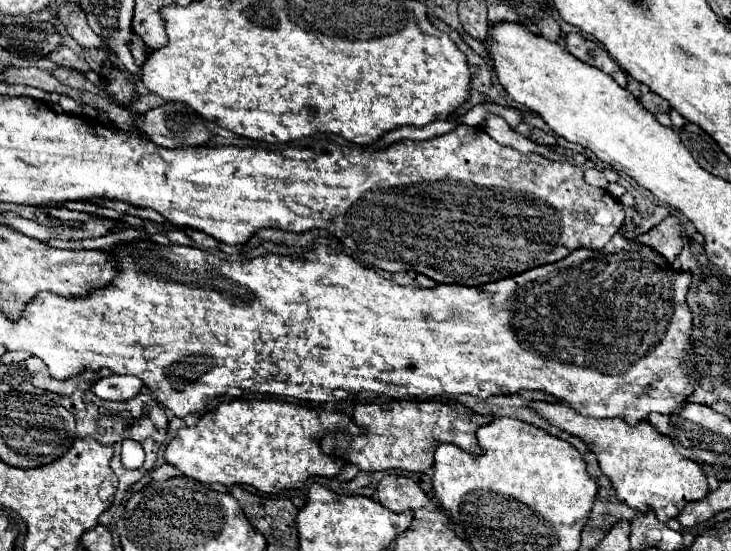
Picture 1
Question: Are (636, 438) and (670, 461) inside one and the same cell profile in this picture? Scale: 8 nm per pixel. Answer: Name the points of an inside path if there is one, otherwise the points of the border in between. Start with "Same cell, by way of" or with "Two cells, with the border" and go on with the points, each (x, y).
Same cell, by way of (668, 456)

